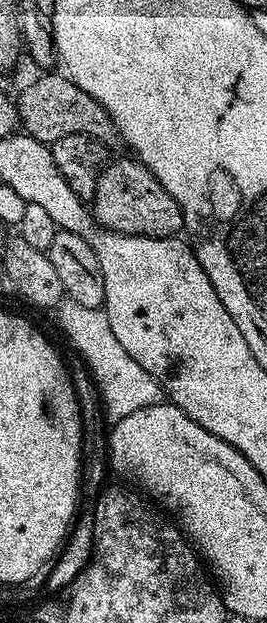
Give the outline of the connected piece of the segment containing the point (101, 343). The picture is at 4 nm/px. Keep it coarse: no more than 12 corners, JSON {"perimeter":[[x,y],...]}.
{"perimeter":[[66,299],[58,325],[97,385],[107,422],[163,400],[105,311]]}

